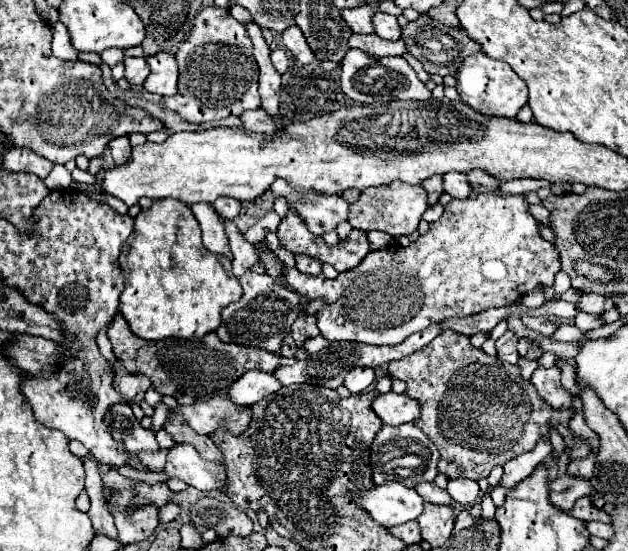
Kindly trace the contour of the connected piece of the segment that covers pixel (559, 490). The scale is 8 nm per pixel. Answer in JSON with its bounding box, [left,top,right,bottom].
[550,474,594,512]

